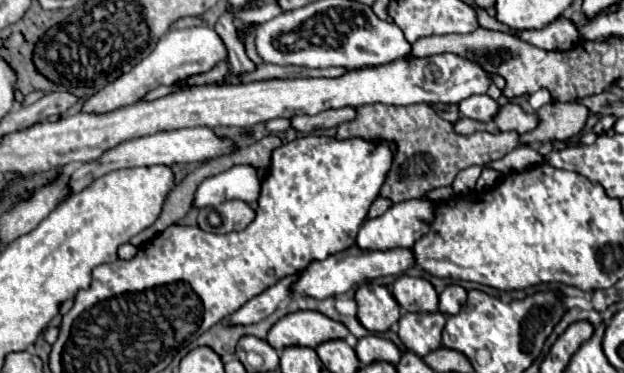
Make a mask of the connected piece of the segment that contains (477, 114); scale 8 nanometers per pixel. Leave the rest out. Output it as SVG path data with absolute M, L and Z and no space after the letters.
M472 95L458 103L458 111L462 117L476 119L476 121L488 121L498 111L498 103L488 95Z

